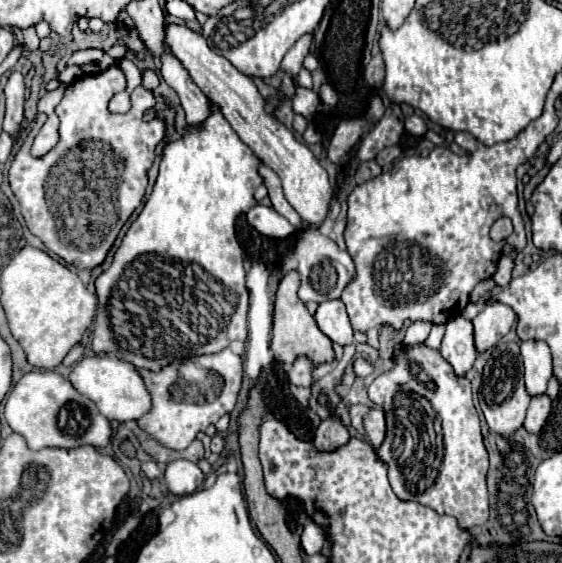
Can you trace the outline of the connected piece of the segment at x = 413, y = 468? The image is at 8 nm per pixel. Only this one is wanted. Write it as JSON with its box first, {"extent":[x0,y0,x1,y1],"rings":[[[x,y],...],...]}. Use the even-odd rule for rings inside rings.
{"extent":[368,346,488,528],"rings":[[[416,346],[406,350],[390,372],[380,374],[370,384],[368,396],[386,412],[386,440],[378,448],[378,456],[388,462],[394,494],[420,502],[438,514],[450,514],[458,518],[462,528],[484,524],[488,518],[488,454],[482,444],[470,382],[458,378],[438,350]]]}

